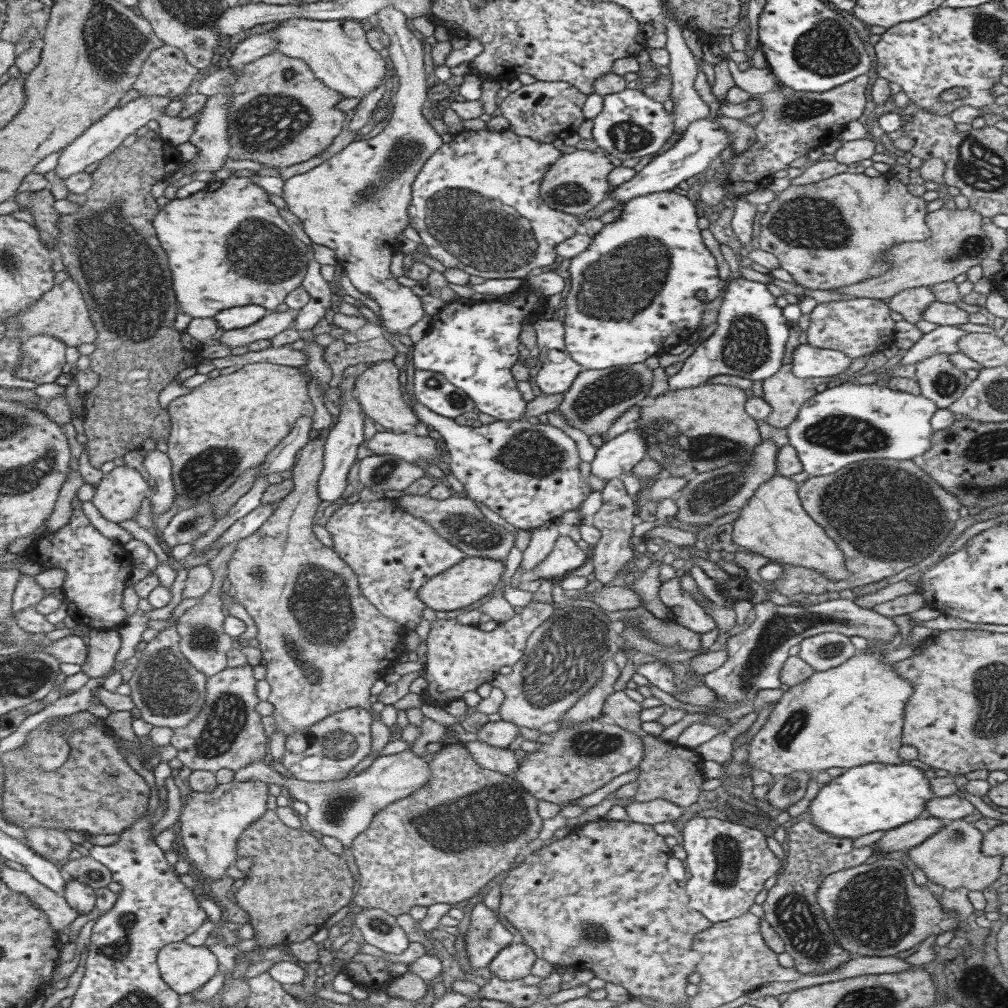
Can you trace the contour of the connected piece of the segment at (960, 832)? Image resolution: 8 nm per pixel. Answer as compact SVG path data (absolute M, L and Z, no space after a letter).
M962 819L943 821L931 836L907 851L909 860L925 874L929 882L934 882L944 890L963 888L967 891L982 891L989 887L1001 875L999 869L1003 856L981 854L981 834L972 823Z

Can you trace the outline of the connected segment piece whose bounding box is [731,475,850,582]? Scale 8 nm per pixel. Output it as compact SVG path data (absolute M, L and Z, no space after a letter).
M777 475L759 484L759 488L738 510L738 516L732 522L733 543L739 549L747 549L767 561L816 570L833 582L847 578L850 572L844 568L845 559L841 551L803 510L795 484L788 477Z

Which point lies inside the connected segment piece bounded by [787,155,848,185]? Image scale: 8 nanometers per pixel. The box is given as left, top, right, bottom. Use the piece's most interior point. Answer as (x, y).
(813, 172)

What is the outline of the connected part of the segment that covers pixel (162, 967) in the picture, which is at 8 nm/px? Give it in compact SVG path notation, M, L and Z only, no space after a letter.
M183 942L165 945L156 955L156 966L164 982L182 995L199 990L220 968L205 945L191 946Z

